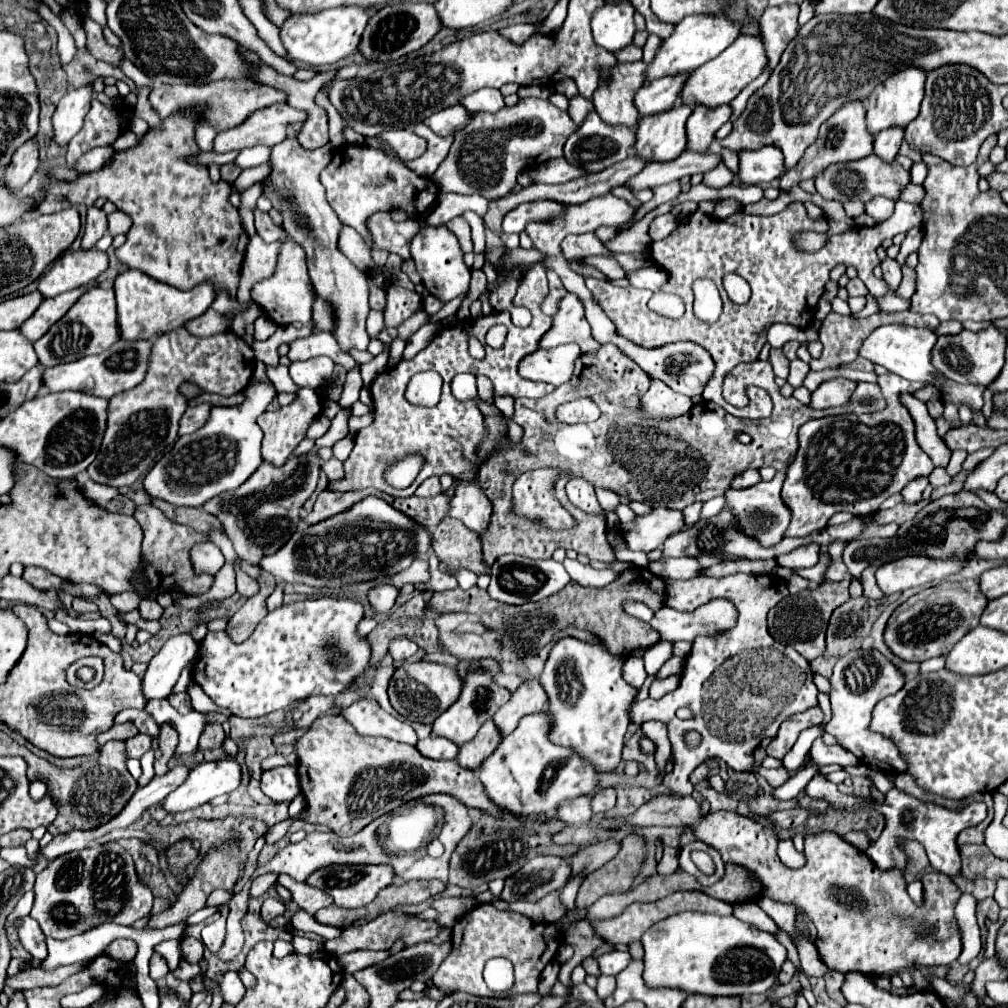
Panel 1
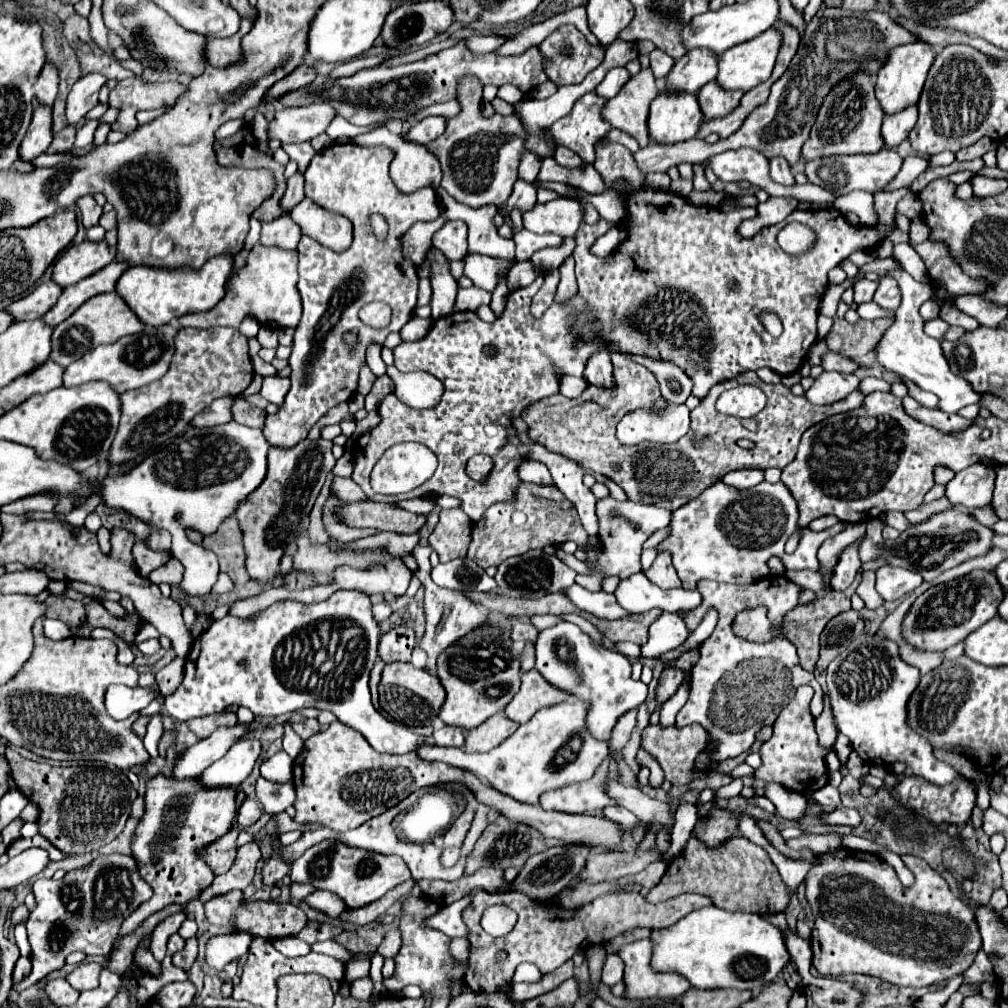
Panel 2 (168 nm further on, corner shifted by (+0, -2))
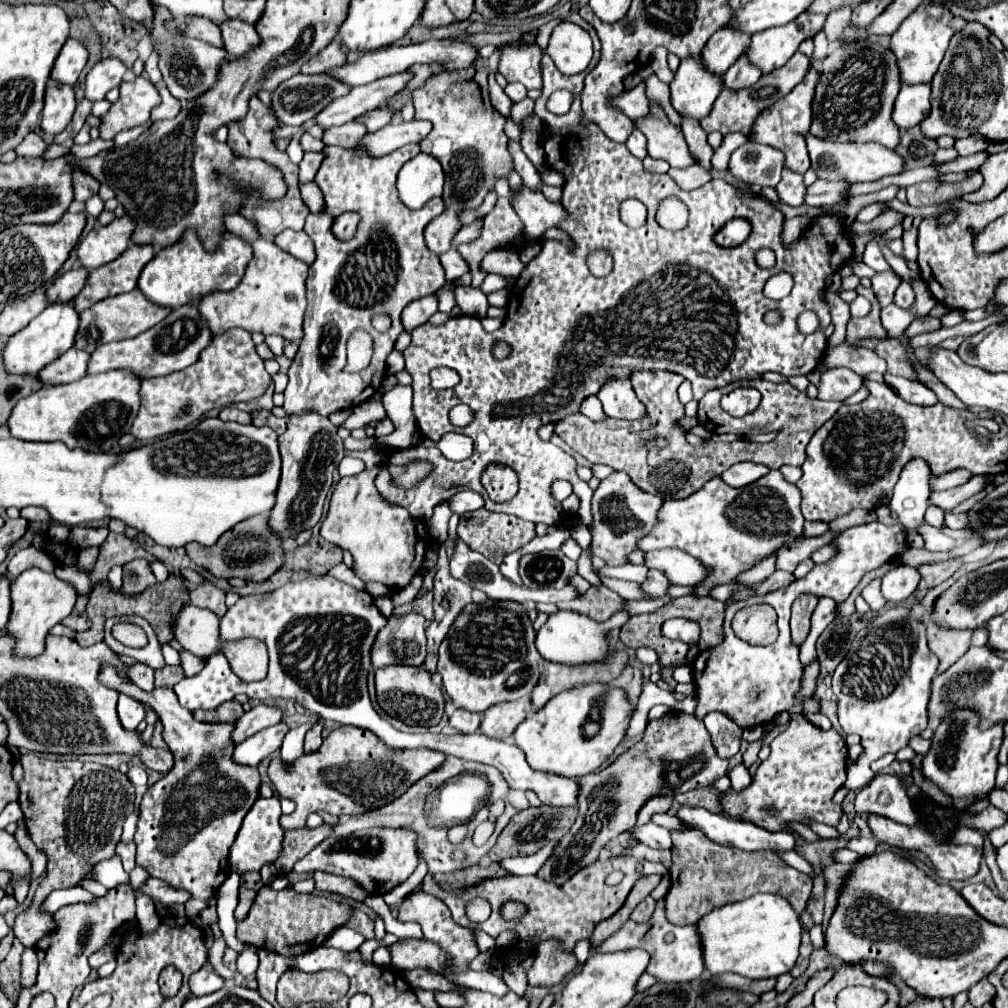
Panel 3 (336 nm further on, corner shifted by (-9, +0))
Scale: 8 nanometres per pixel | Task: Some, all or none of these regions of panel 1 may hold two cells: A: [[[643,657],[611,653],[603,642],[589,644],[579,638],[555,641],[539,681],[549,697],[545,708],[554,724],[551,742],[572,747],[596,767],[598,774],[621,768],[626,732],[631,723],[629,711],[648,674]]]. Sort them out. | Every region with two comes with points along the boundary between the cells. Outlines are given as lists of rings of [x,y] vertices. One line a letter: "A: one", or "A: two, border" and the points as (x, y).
A: two, border (629, 656), (622, 666), (622, 677), (634, 687), (639, 688)

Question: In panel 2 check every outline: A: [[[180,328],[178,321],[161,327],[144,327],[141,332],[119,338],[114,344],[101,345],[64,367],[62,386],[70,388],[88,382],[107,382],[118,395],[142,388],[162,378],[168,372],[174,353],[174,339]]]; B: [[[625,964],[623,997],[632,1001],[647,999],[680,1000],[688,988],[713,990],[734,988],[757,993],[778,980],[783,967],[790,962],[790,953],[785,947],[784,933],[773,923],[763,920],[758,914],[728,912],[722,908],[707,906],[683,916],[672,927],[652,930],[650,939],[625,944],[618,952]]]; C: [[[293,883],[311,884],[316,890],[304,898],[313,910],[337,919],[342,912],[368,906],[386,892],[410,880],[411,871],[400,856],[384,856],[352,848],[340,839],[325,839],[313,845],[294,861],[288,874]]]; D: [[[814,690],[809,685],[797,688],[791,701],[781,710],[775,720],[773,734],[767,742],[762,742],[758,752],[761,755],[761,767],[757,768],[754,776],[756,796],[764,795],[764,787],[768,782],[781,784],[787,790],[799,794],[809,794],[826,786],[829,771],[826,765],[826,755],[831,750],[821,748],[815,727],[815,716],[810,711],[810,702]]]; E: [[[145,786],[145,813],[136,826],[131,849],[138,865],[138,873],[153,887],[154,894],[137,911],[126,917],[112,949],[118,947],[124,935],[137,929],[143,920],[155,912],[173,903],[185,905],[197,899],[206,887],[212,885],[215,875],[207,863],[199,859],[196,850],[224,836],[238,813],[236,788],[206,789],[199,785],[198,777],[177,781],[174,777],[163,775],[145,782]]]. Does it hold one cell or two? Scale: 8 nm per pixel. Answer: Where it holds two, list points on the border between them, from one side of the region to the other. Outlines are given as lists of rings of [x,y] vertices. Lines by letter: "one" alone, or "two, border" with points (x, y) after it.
A: one
B: two, border (650, 939), (651, 956), (649, 965), (656, 971), (670, 971), (681, 975), (692, 987)
C: two, border (316, 889), (332, 891), (344, 903), (346, 908)
D: one
E: one

